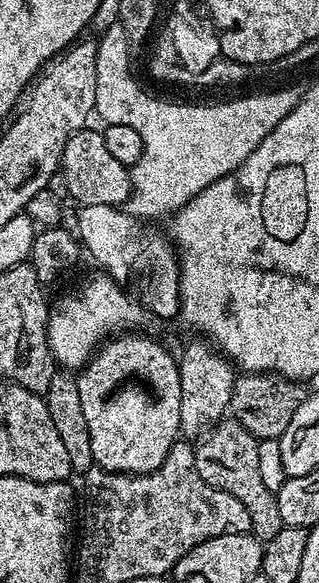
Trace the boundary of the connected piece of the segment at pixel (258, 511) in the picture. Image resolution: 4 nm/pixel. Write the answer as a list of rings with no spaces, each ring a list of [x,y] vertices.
[[[224,419],[213,428],[195,445],[195,458],[197,459],[197,471],[201,471],[201,479],[209,483],[209,487],[223,489],[233,499],[240,501],[249,511],[249,523],[251,532],[262,542],[273,539],[277,531],[285,526],[281,519],[281,511],[277,507],[276,493],[265,487],[261,479],[261,470],[257,459],[260,440],[254,437],[241,423],[234,419]]]

